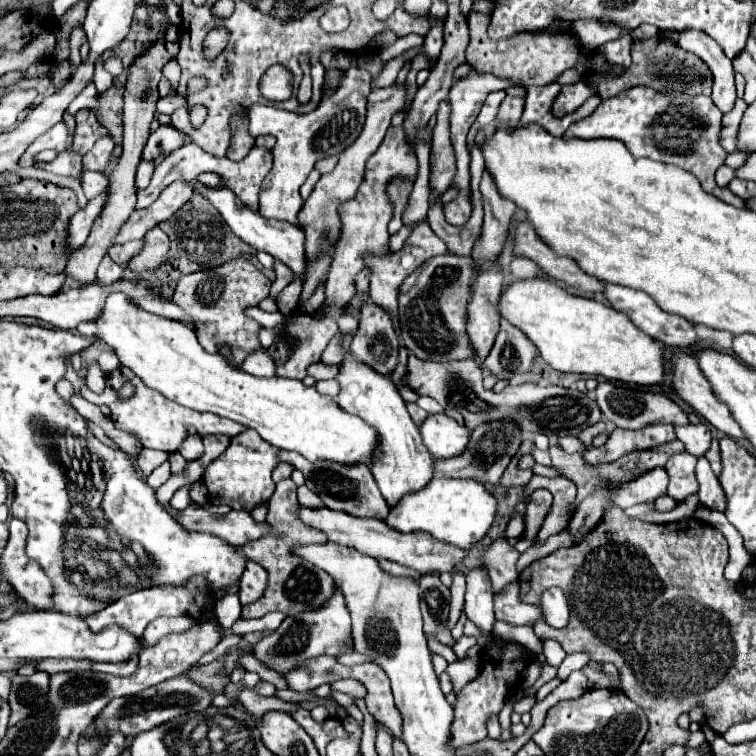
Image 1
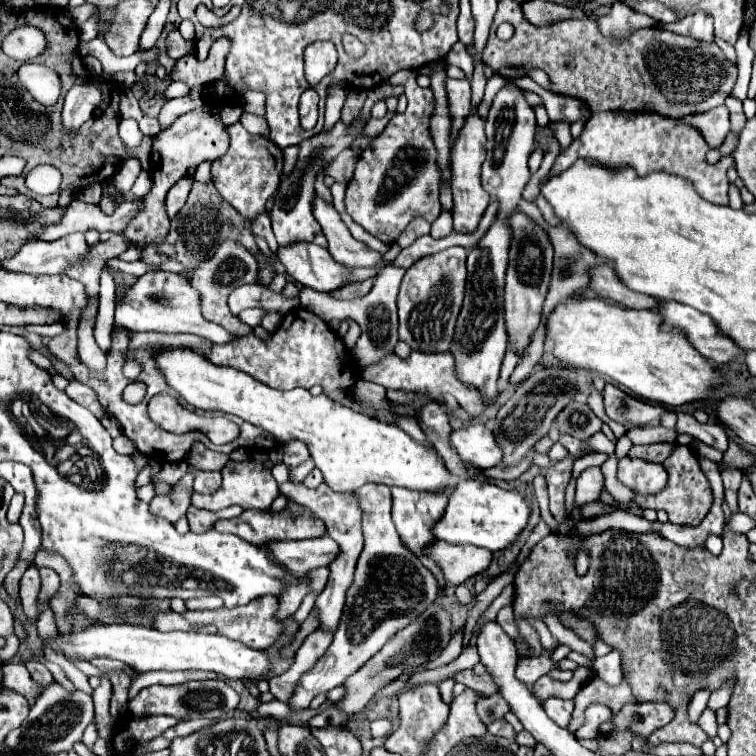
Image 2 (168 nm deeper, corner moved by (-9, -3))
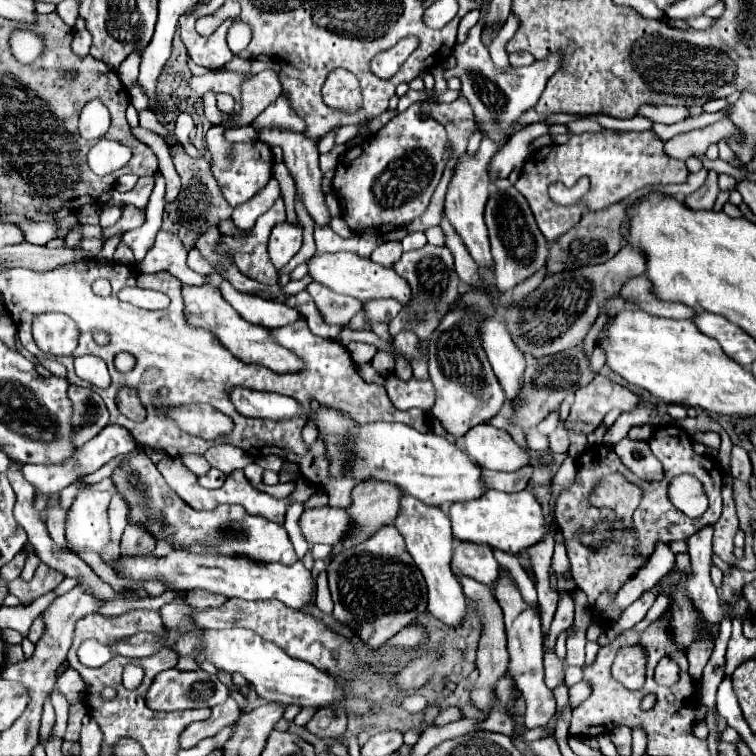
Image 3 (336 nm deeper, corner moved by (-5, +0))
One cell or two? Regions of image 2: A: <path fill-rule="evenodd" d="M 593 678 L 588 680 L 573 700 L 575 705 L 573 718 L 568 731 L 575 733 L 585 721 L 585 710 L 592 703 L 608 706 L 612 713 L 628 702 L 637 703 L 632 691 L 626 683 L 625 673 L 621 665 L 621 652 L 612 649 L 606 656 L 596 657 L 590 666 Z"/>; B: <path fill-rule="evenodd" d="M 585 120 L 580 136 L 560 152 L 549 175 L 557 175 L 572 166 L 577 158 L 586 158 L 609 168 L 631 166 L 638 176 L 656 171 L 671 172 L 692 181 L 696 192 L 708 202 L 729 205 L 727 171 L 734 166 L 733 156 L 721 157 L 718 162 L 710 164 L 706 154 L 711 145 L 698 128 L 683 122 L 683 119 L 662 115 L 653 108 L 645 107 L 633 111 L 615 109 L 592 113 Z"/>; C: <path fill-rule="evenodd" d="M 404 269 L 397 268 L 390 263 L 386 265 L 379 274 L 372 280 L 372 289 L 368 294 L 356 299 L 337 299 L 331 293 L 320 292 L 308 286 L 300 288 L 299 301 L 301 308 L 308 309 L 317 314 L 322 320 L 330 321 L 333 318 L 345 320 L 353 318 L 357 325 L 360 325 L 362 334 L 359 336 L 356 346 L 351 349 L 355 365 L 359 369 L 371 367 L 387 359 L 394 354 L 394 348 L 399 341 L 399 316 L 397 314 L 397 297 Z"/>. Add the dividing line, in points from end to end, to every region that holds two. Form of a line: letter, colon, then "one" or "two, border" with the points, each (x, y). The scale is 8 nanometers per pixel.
A: two, border (594, 677), (602, 679), (609, 685), (617, 685), (625, 678)
B: one
C: one

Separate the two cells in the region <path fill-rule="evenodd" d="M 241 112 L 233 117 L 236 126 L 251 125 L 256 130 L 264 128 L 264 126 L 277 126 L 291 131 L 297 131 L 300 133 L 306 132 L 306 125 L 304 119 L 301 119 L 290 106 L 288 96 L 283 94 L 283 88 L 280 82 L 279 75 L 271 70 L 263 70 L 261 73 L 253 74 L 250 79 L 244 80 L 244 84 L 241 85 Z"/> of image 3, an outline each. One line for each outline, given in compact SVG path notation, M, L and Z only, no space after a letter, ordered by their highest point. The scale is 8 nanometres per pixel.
M263 70L261 73L253 74L250 79L244 80L241 85L241 112L233 117L236 126L248 125L256 120L256 117L276 101L283 88L279 75L271 70Z
M280 94L280 97L268 105L251 125L258 131L264 126L277 126L300 133L305 133L307 129L304 119L296 114L285 94Z

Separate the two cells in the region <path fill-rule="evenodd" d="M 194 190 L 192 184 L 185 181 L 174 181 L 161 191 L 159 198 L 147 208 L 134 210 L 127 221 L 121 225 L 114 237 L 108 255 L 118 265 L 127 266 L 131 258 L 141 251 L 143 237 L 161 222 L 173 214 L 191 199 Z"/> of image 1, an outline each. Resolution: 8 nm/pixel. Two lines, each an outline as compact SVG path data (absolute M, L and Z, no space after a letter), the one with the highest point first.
M174 181L161 191L159 198L147 208L134 210L127 221L121 225L113 245L130 241L143 240L149 229L154 229L191 199L194 190L192 184L185 181Z
M144 240L130 241L124 244L112 245L108 249L108 255L118 265L127 266L131 258L141 251Z

